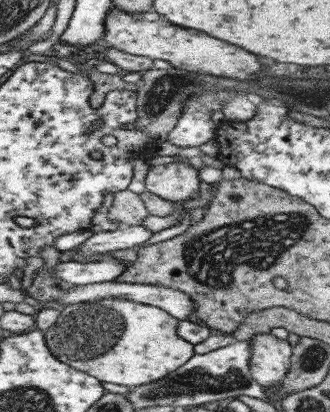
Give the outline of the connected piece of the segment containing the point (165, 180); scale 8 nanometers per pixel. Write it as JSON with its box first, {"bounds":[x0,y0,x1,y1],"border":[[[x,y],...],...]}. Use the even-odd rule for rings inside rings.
{"bounds":[146,162,201,203],"border":[[[172,162],[150,167],[146,191],[176,203],[195,199],[201,190],[199,171],[187,163]]]}

